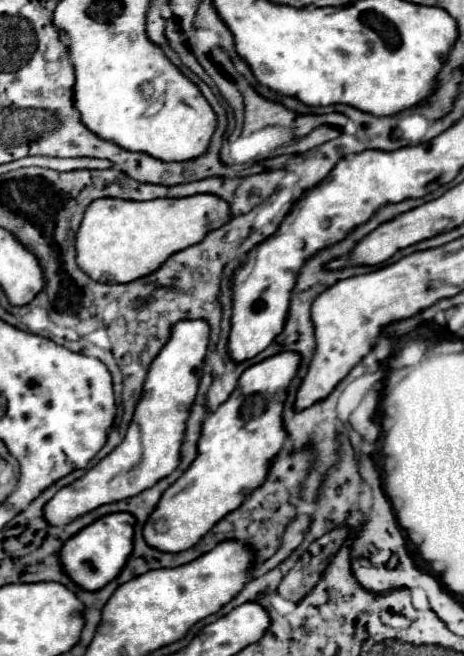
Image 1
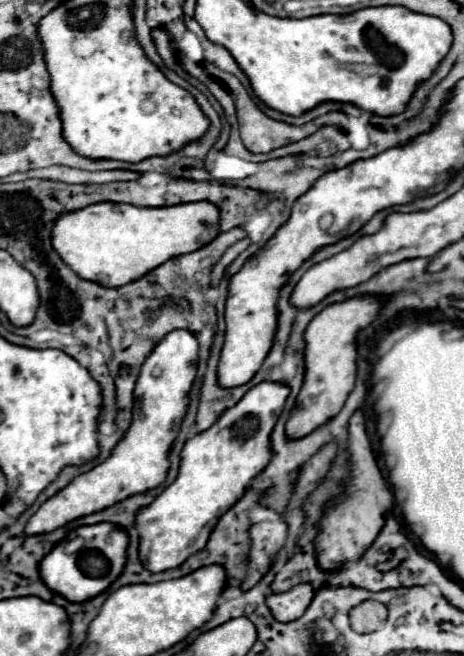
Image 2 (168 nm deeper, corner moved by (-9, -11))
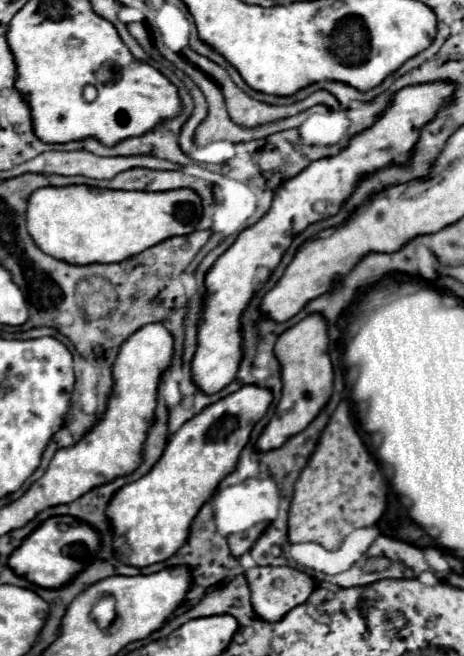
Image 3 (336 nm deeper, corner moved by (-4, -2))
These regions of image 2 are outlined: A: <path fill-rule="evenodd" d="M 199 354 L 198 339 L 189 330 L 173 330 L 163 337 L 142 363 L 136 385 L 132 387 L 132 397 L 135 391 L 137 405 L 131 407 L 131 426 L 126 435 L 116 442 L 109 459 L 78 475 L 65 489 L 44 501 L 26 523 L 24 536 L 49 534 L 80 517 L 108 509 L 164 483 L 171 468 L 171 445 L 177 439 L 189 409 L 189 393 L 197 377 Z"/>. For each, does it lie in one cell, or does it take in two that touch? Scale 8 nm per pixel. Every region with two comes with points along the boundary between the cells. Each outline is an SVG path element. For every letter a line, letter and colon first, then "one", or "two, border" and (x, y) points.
A: one

